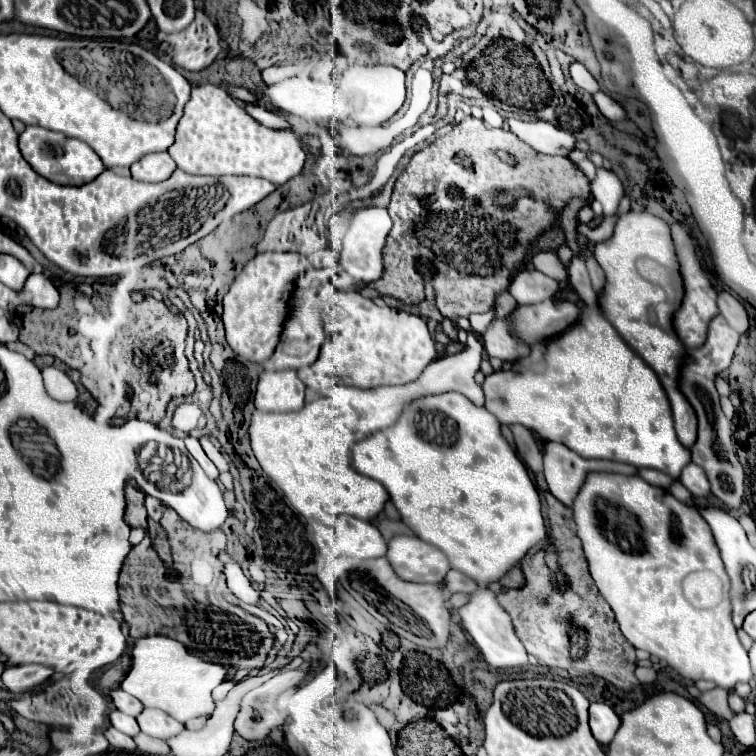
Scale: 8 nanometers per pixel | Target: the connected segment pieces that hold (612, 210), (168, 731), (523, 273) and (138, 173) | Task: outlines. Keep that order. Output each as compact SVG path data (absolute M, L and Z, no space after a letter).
M600 168L596 174L596 180L592 182L592 196L594 196L594 200L598 200L602 204L604 214L616 214L618 202L624 196L622 182L618 180L618 176L614 172Z
M144 708L138 716L136 716L138 724L140 724L140 730L148 736L154 736L154 738L172 738L176 734L180 734L184 730L184 724L180 724L178 720L170 718L168 714L164 712L158 712L158 710L152 710L152 708Z
M520 270L510 284L510 294L518 304L538 304L558 292L558 282L536 270Z
M156 152L156 154L148 154L140 158L136 164L130 166L130 170L132 170L134 180L162 182L176 170L176 164L168 152Z

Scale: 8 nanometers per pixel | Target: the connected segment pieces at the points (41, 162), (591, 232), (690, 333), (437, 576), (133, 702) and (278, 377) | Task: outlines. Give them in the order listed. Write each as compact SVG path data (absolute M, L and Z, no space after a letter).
M26 126L26 130L18 138L18 146L20 146L24 160L40 176L44 176L46 180L50 180L54 184L82 186L86 182L92 182L104 170L102 160L88 144L84 144L82 140L76 140L76 138L70 138L66 134L40 128L40 126Z
M604 216L600 226L596 228L588 228L588 226L578 226L578 230L588 238L588 242L592 244L598 244L598 242L604 242L612 236L612 216Z
M670 224L670 232L672 232L672 240L676 244L676 254L680 260L680 274L682 274L682 282L684 282L684 298L682 298L680 308L676 310L676 316L672 316L672 324L676 328L676 334L680 336L680 342L686 348L700 348L706 340L708 322L718 314L718 306L716 306L718 294L696 258L696 250L694 250L694 244L692 244L688 232L680 224Z
M394 536L388 542L388 562L394 572L408 582L442 584L450 570L444 552L418 536Z
M112 690L112 692L110 692L110 698L112 698L114 706L116 706L120 712L126 712L126 714L130 714L130 716L136 716L136 714L142 710L142 704L140 704L134 696L130 696L130 694L122 692L122 690Z
M264 370L258 378L254 406L262 412L296 412L304 406L304 382L294 370Z

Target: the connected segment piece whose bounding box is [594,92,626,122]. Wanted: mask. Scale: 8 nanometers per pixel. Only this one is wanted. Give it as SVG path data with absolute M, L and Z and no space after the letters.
M596 92L596 94L594 94L594 102L596 102L598 110L602 112L602 116L606 116L608 120L614 122L614 120L624 120L624 118L626 118L624 108L622 108L616 100L612 100L608 94Z

